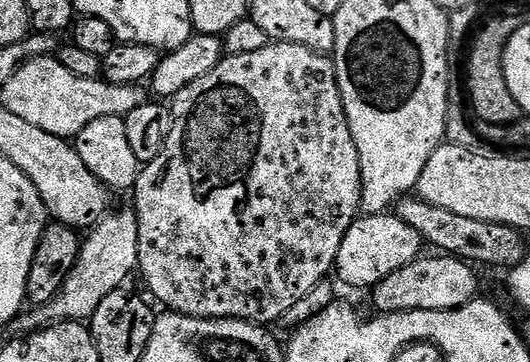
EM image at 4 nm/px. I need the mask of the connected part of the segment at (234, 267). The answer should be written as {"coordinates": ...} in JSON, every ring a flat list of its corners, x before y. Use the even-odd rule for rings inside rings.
{"coordinates":[[266,43,263,49,258,49,255,53,229,57,209,75,189,89,180,90,172,98,172,112,178,118,180,136,177,138,176,148,169,154,170,166,159,185,143,184,137,190,138,269,146,280,151,295,160,304,166,305,162,307,167,310,199,321,248,321,270,327,273,321,292,312,329,273,331,276,335,272,341,244,359,216,362,204,360,155,356,151,356,143,352,139,344,111,336,66,329,56,313,53,302,45]]}

